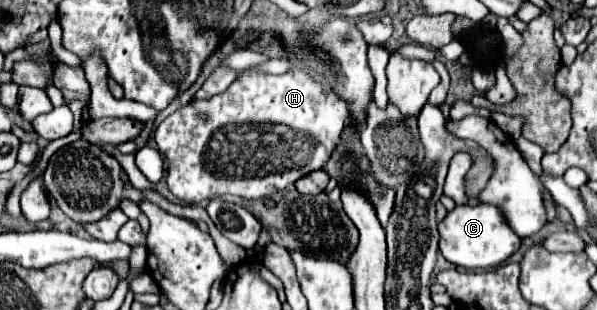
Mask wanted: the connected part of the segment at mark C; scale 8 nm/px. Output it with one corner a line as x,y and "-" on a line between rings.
478,203
474,207
470,205
456,205
440,223
438,223
438,231
440,231
440,253
454,265
458,267
466,267
466,269
486,269
486,267
498,267
502,265
514,251
518,251
520,247
520,237
512,231
512,227
508,225
504,213
494,205
494,203

